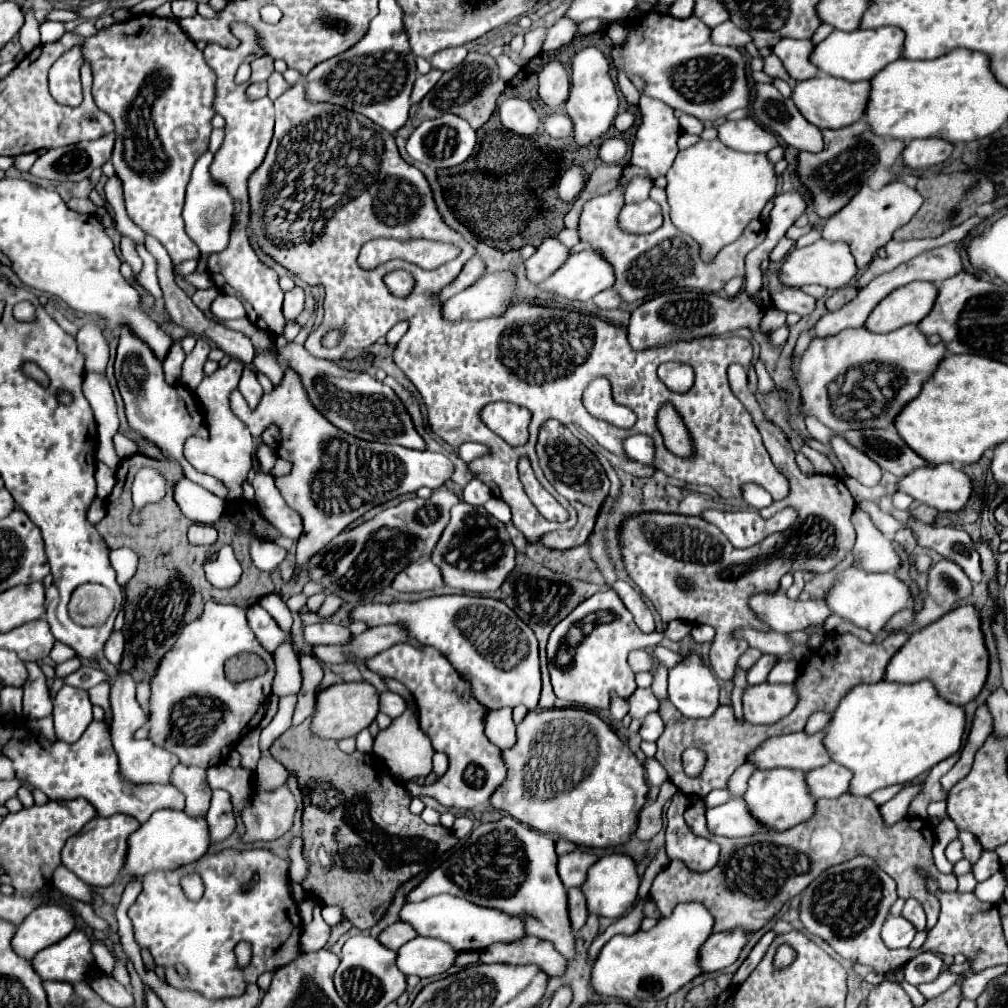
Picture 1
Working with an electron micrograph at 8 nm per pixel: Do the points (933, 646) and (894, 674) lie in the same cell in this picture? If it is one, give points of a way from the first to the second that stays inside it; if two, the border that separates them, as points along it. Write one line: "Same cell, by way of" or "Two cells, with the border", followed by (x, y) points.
Same cell, by way of (917, 668)

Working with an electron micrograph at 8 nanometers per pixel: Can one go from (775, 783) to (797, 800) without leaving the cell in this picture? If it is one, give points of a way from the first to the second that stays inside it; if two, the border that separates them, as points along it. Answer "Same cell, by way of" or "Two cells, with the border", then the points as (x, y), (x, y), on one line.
Same cell, by way of (789, 790)

